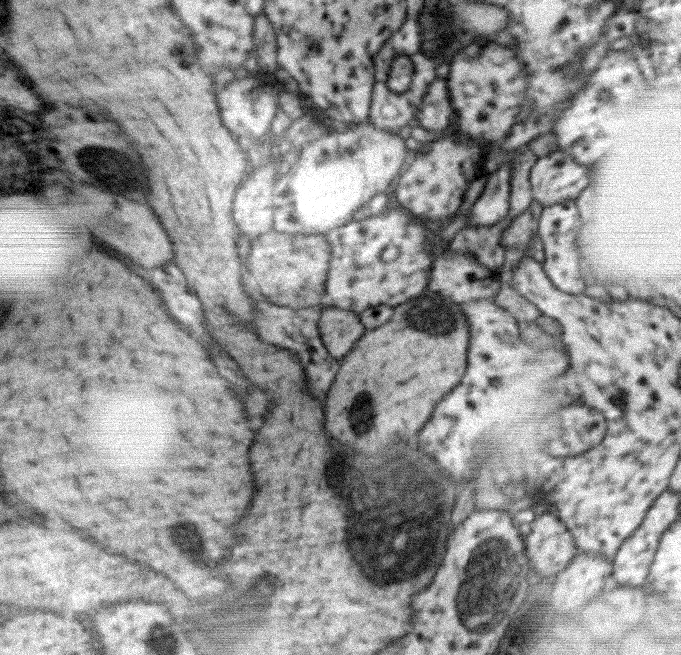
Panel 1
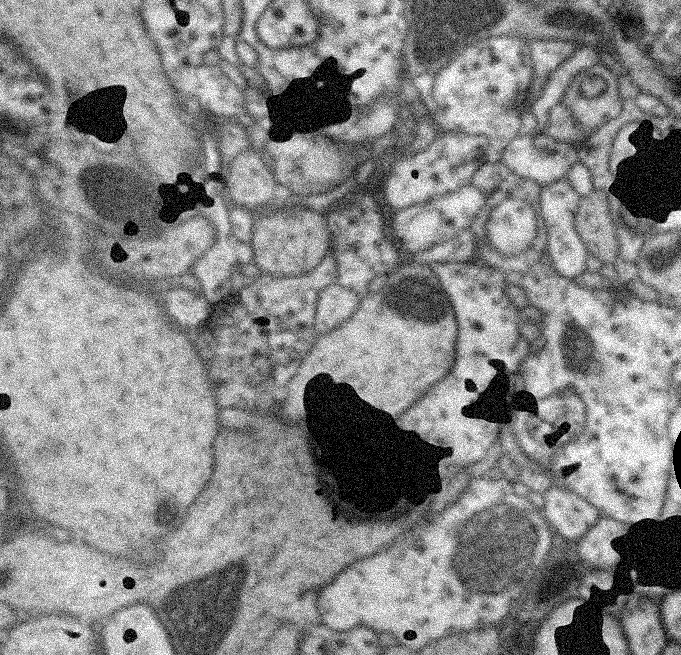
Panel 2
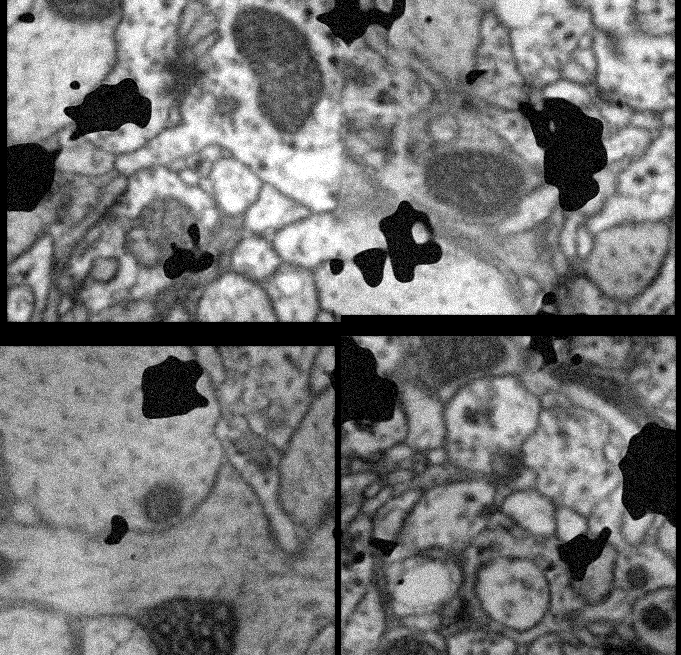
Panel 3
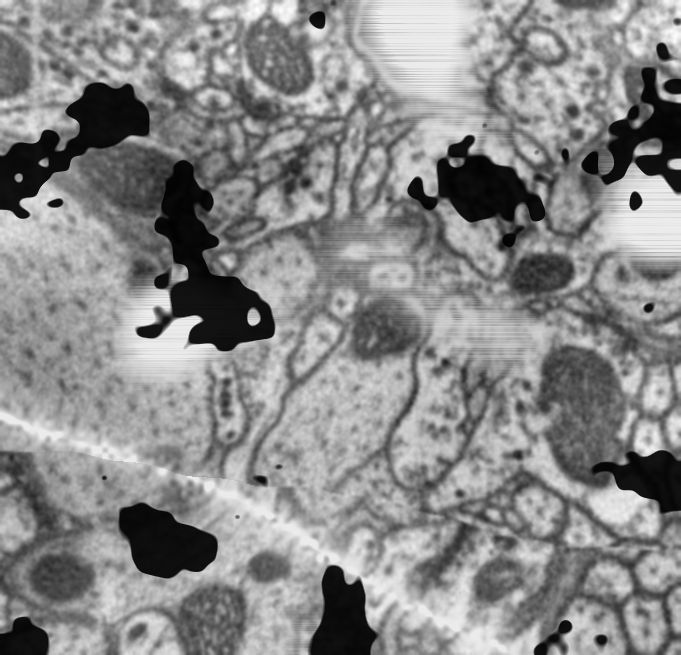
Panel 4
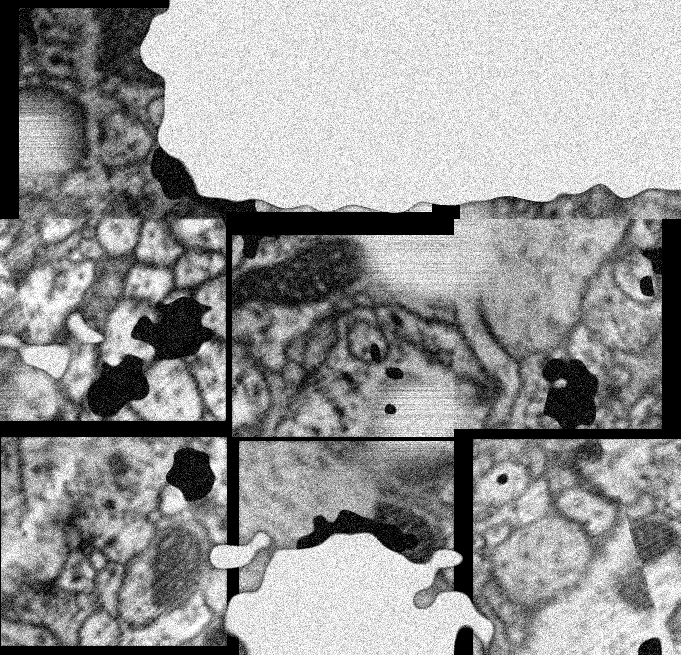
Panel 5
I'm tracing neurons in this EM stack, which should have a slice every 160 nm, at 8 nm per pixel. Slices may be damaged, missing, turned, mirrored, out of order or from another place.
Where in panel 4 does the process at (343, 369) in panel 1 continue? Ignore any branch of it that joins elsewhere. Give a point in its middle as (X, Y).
(336, 420)

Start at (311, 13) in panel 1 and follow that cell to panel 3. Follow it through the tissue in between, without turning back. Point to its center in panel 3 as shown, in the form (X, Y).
(633, 69)

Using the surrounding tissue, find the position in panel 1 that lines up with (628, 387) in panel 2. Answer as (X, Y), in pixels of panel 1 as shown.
(651, 401)

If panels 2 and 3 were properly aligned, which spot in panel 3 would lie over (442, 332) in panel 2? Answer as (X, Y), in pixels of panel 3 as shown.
(115, 23)

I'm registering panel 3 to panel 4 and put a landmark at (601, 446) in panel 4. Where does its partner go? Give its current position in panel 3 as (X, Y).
(306, 115)

